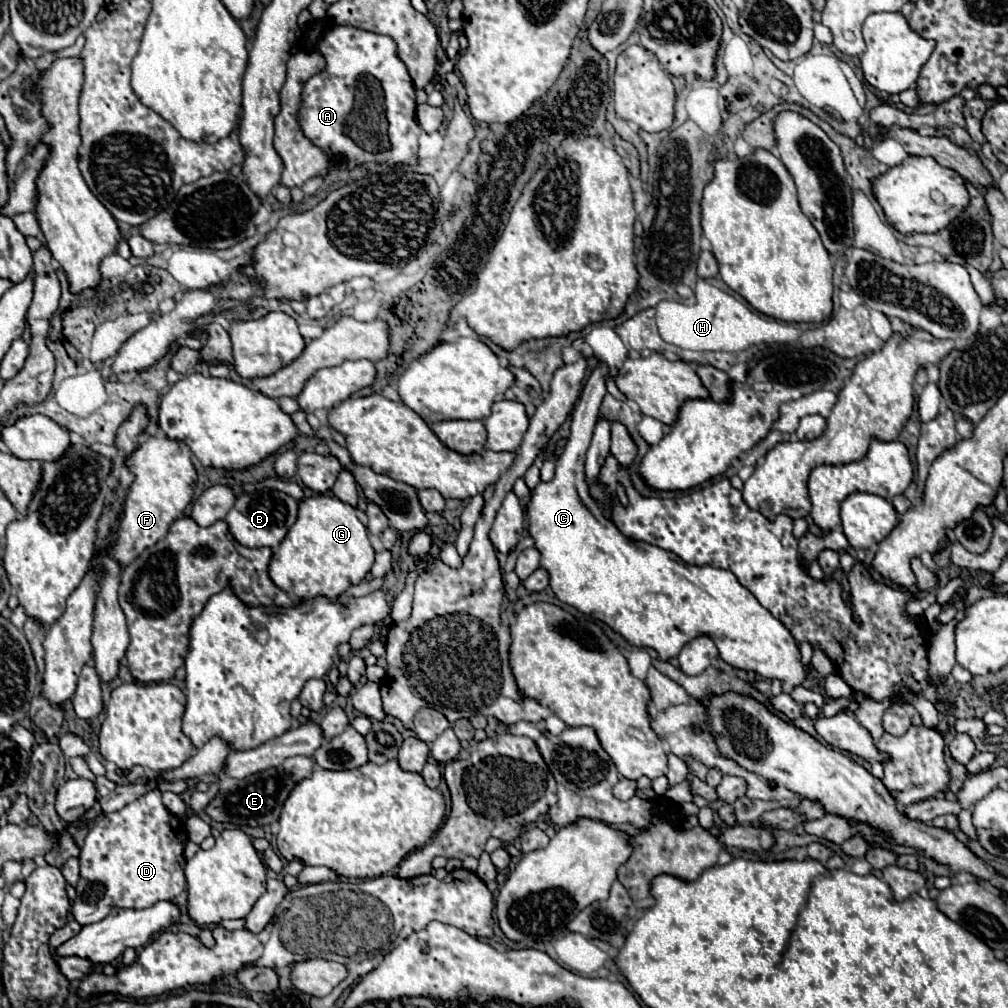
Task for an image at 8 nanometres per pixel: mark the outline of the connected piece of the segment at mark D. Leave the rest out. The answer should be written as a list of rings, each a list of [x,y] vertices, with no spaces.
[[[160,790],[148,792],[138,800],[130,802],[118,812],[104,814],[90,828],[84,846],[80,850],[80,882],[76,886],[76,900],[72,904],[72,916],[82,924],[100,922],[110,914],[112,908],[150,908],[160,900],[174,900],[186,888],[184,878],[184,844],[188,840],[184,822],[174,816],[160,798]]]

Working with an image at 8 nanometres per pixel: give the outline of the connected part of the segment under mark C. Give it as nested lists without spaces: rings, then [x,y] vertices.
[[[600,362],[586,380],[582,396],[572,412],[572,434],[562,456],[558,458],[556,476],[550,482],[540,482],[534,488],[532,498],[528,502],[530,536],[536,540],[536,548],[542,554],[540,564],[550,574],[550,588],[554,590],[556,598],[560,602],[578,608],[584,614],[604,620],[616,632],[620,632],[630,644],[640,648],[654,648],[662,660],[678,656],[678,652],[688,640],[696,638],[698,634],[706,634],[716,638],[720,658],[730,666],[758,672],[762,678],[768,680],[778,678],[782,682],[784,692],[792,692],[796,686],[802,686],[802,682],[808,678],[808,672],[802,666],[800,648],[794,636],[736,580],[736,576],[730,570],[684,564],[672,552],[666,552],[658,546],[650,546],[646,542],[632,540],[624,536],[612,522],[606,522],[602,518],[602,514],[596,508],[598,506],[596,502],[592,502],[594,510],[590,512],[586,504],[580,500],[580,496],[588,496],[588,484],[584,480],[584,456],[598,420],[600,402],[606,394],[604,386],[606,372],[608,366]]]

